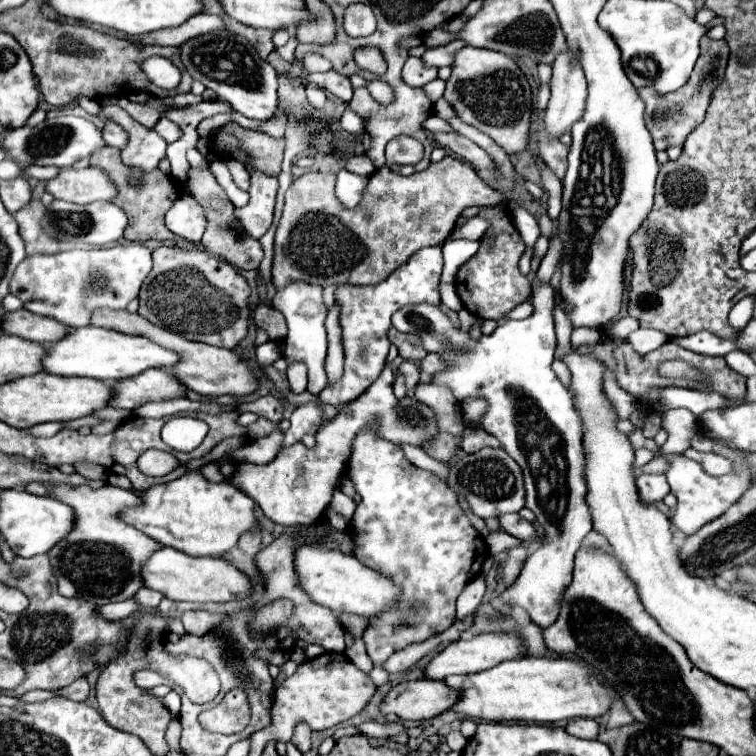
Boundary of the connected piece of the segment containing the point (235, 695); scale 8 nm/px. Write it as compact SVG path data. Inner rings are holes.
M233 689L229 691L223 701L199 715L199 723L207 731L225 731L225 733L239 733L249 723L249 705L245 691Z

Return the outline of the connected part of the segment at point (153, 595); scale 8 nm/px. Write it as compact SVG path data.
M143 587L143 589L139 589L137 593L135 593L135 603L139 605L139 609L143 609L143 611L149 611L149 609L157 609L157 605L159 605L159 601L163 599L163 595L161 593L157 593L157 591L153 591L153 589L147 589L147 587Z

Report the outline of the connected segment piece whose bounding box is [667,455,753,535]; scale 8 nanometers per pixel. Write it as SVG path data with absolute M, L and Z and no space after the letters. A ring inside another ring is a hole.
M669 455L669 457L673 457L673 465L669 467L667 483L671 485L671 493L677 497L677 509L671 517L671 523L685 535L693 535L697 529L701 529L701 525L725 513L725 509L729 509L729 505L733 505L749 487L753 467L747 461L733 461L733 471L729 475L711 477L701 469L699 463L683 455Z

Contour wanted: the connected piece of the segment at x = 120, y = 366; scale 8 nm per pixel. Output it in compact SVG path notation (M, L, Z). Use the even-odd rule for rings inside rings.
M87 325L87 327L69 329L69 333L63 339L49 345L41 363L43 363L43 369L53 375L93 377L93 379L111 383L115 379L131 377L151 367L169 367L177 363L177 353L155 345L147 337L129 337L111 329Z

